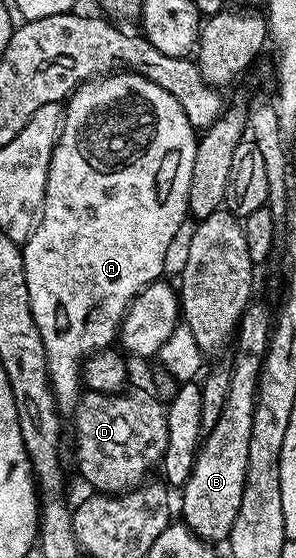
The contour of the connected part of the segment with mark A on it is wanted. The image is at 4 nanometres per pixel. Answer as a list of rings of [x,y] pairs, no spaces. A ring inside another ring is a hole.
[[[115,72],[100,78],[91,78],[82,83],[70,95],[64,106],[62,115],[62,130],[58,134],[58,143],[54,146],[52,160],[48,168],[48,184],[44,192],[42,212],[38,216],[38,224],[30,234],[30,239],[21,247],[24,262],[24,276],[27,277],[28,300],[31,304],[31,314],[36,328],[39,329],[40,340],[43,341],[47,356],[47,372],[50,373],[51,391],[54,393],[55,404],[63,415],[70,416],[76,407],[78,399],[84,393],[84,375],[82,364],[97,350],[104,350],[115,345],[120,334],[122,318],[133,302],[134,297],[145,286],[163,277],[162,269],[166,266],[166,257],[170,254],[170,245],[182,226],[182,221],[188,218],[189,186],[192,184],[193,161],[196,158],[199,139],[196,137],[194,125],[184,116],[184,108],[160,84],[148,80],[139,74]]]

